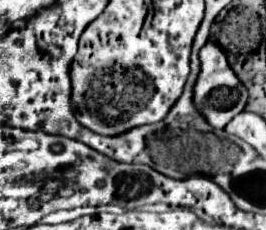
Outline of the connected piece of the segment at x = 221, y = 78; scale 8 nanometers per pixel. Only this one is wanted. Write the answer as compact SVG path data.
M207 42L201 48L199 58L201 58L201 74L195 84L195 104L213 128L225 128L239 112L245 110L249 90L229 66L227 54L223 52L223 48L219 48L215 42Z

